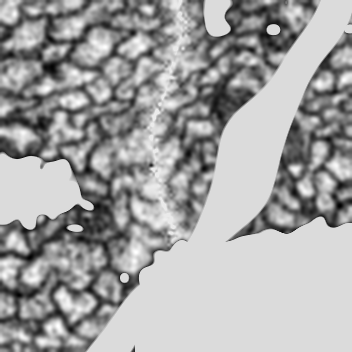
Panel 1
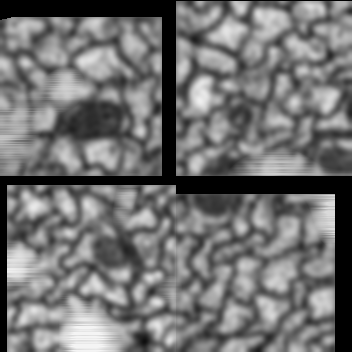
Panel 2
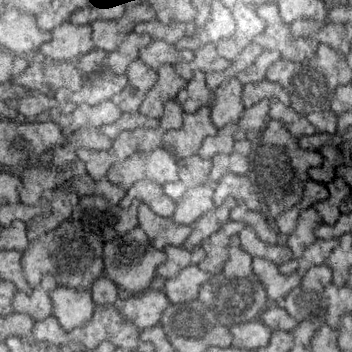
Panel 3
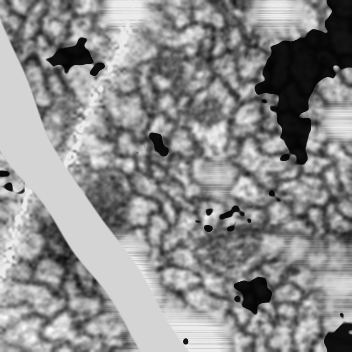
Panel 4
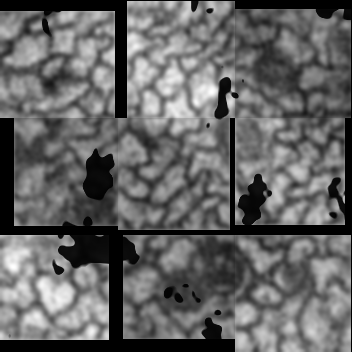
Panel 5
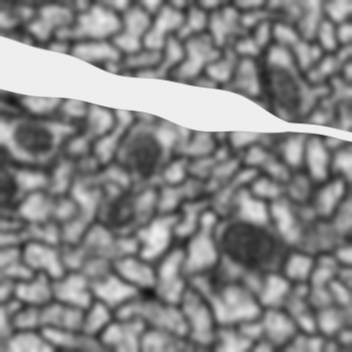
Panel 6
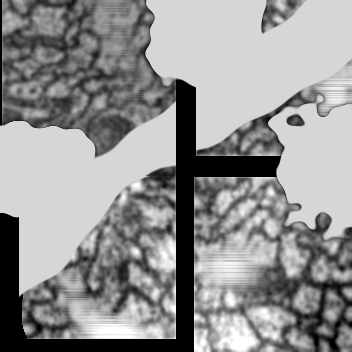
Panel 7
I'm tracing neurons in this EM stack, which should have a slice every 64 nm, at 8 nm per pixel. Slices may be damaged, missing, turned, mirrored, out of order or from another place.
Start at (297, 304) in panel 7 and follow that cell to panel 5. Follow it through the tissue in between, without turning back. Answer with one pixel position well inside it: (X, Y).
(266, 294)

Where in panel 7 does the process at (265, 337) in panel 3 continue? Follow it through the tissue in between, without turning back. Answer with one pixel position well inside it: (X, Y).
(269, 320)

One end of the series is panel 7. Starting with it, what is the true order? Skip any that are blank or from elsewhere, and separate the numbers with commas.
7, 2, 6, 4, 1, 5, 3

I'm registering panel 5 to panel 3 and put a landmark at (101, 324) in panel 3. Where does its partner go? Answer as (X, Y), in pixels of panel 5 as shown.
(85, 305)

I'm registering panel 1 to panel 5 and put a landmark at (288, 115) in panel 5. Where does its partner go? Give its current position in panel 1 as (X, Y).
(319, 93)

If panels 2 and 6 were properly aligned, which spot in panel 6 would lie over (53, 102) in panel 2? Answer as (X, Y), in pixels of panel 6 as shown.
(285, 278)

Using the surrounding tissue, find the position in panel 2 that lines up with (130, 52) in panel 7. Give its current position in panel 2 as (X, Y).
(225, 281)

